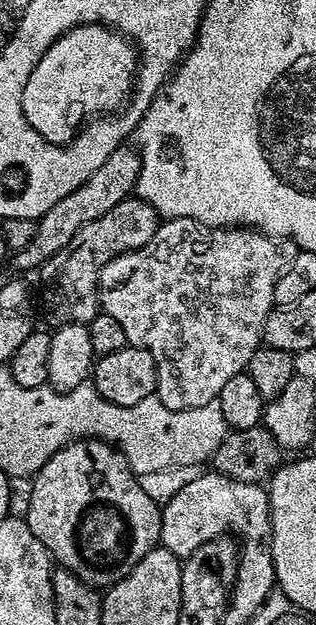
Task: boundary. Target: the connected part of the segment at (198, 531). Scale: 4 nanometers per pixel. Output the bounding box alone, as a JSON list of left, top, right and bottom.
[160,473,273,599]

